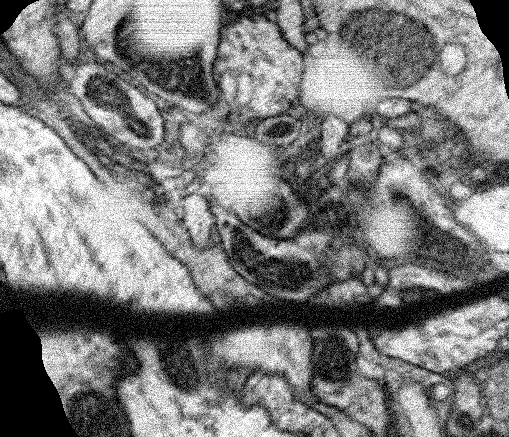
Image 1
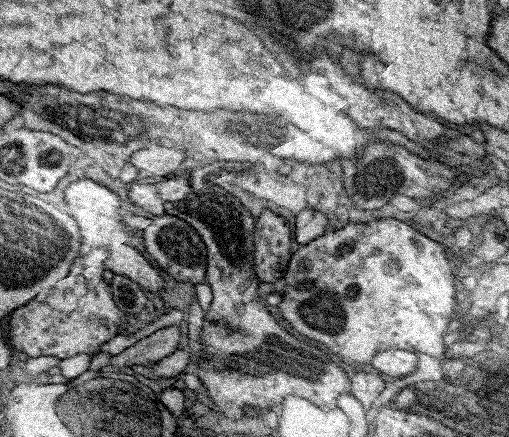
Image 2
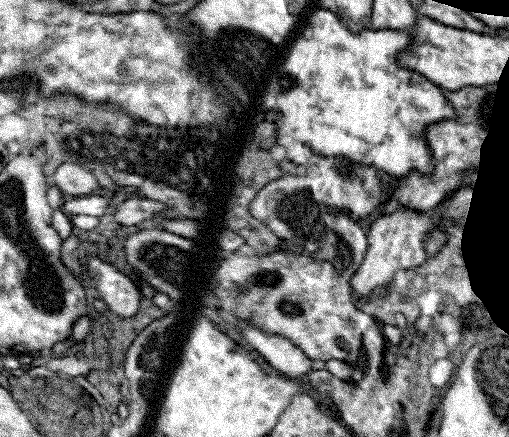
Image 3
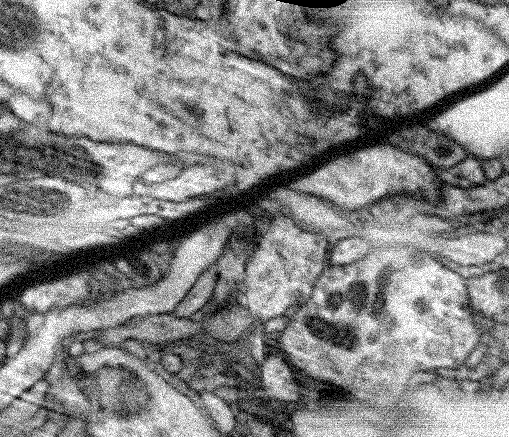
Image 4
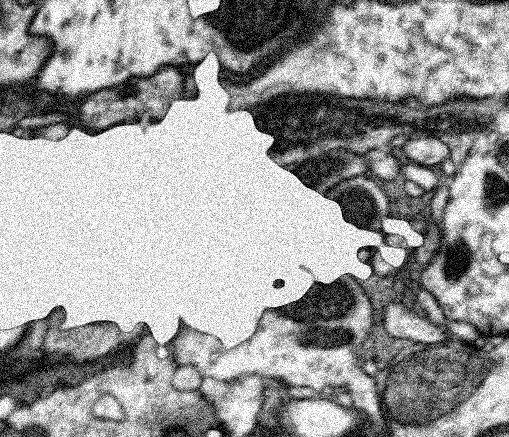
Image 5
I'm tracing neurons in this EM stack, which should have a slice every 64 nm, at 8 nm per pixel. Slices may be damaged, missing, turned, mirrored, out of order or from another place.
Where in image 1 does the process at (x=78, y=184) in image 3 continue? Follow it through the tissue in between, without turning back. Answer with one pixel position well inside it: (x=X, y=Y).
(x=198, y=219)

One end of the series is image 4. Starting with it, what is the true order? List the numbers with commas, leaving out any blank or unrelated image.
4, 1, 2, 5, 3

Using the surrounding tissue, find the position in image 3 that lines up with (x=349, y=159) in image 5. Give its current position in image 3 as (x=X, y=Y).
(x=168, y=216)

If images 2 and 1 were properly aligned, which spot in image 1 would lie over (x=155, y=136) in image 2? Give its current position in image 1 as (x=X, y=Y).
(x=178, y=218)

